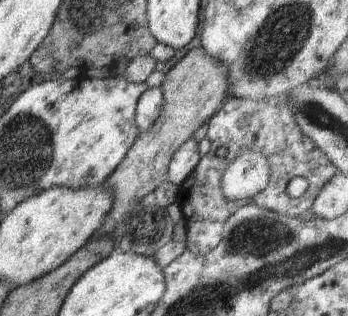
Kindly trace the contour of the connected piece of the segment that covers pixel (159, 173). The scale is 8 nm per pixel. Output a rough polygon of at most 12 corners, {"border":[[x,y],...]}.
{"border":[[202,46],[169,70],[152,128],[106,179],[114,202],[87,242],[120,235],[180,146],[227,97]]}

